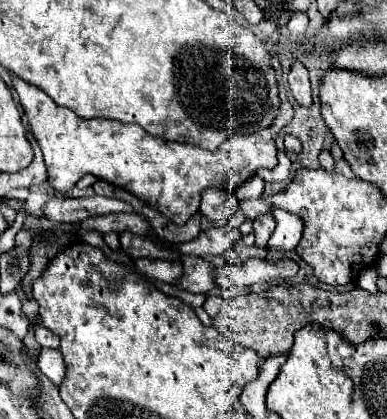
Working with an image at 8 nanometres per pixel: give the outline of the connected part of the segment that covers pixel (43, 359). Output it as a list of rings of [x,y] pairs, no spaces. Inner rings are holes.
[[[42,349],[38,355],[38,367],[56,387],[60,387],[66,379],[66,363],[58,349]]]

